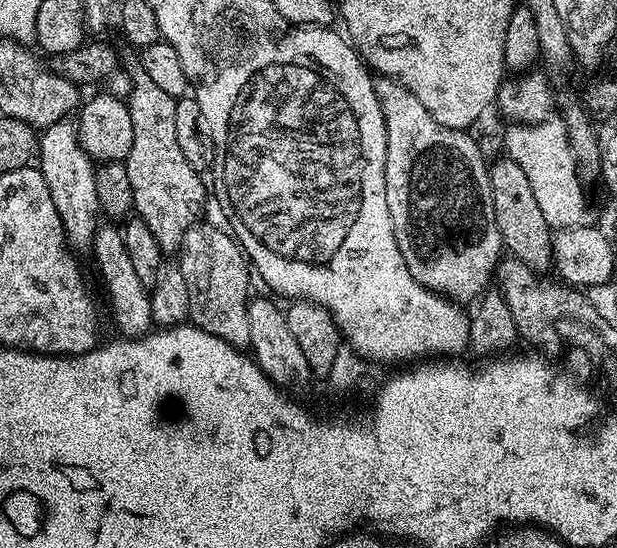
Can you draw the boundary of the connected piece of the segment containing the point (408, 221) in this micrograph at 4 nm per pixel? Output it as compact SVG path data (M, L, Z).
M382 75L374 78L377 99L381 103L381 111L385 115L385 135L387 136L387 158L385 159L385 203L389 203L389 219L393 219L393 235L397 239L397 247L401 247L401 255L405 259L405 267L409 267L409 275L417 279L427 289L439 293L442 297L447 297L456 303L474 302L492 284L496 276L499 262L505 253L505 246L501 239L501 231L497 231L497 219L493 211L493 191L491 190L491 171L488 158L481 155L478 140L470 132L445 127L425 111L425 106L421 104L421 99L413 95L399 81L394 81L392 77Z

